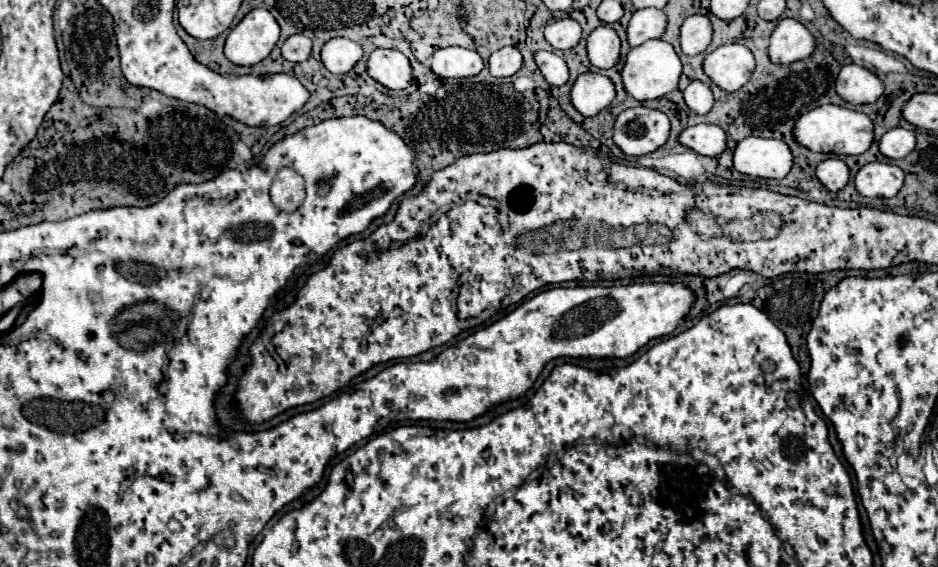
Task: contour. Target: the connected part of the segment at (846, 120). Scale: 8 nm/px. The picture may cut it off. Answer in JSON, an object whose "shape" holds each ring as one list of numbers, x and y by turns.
{"shape":[[818,106,818,108,802,114,796,120,792,134,800,146,804,146,812,152,854,156,854,154,862,154,870,148,870,144,874,140,874,126,872,126,870,118,862,112,848,110,842,106]]}

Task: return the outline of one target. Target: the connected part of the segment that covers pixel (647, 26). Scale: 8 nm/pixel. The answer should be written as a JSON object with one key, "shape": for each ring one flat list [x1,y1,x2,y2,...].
{"shape":[[642,8,636,10,628,22,628,44,630,48,636,48,644,44,646,40,660,38,666,28,666,16,658,8]]}

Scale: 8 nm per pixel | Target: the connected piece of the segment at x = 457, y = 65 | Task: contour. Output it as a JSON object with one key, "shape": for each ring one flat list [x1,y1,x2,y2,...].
{"shape":[[458,46,438,48,428,58,428,66,440,78,466,78,466,76,476,76,484,68,482,58,478,56,476,50,458,48]]}

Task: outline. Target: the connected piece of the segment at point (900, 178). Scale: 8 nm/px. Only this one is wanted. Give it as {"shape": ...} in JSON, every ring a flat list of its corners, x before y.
{"shape":[[872,162,858,170,854,184,860,196,868,198,892,198,898,194,904,182,904,172,894,164]]}

